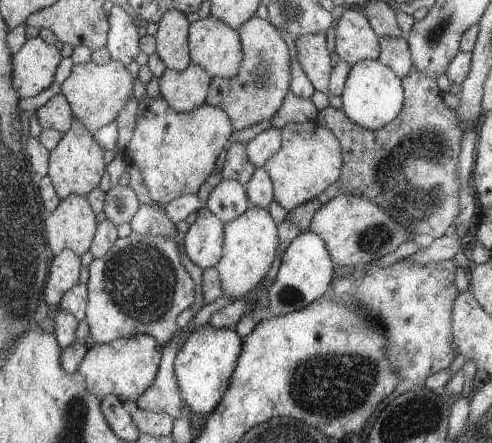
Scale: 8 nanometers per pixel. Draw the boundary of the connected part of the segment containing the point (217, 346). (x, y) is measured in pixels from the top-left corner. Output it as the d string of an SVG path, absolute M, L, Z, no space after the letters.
M209 323L198 327L186 338L176 354L174 365L177 370L178 385L186 407L194 413L208 414L221 403L229 388L230 377L237 367L244 342L238 333L231 329L216 329Z

